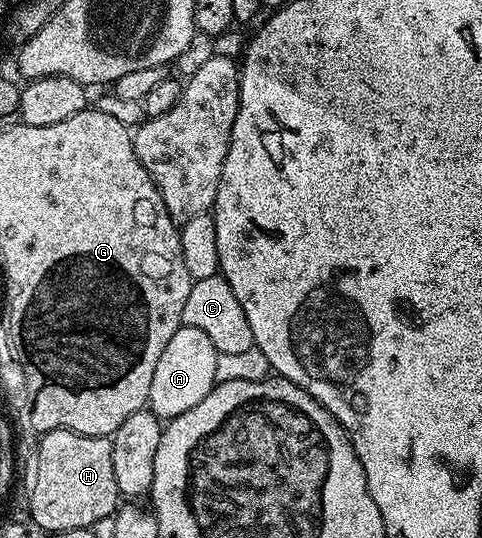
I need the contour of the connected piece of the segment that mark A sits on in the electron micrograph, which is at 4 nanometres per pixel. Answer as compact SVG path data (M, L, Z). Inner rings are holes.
M182 324L178 331L165 343L165 351L161 351L161 359L153 370L153 387L149 387L149 407L161 419L170 419L189 411L189 407L197 407L205 395L216 385L217 355L213 342L205 331L197 331L197 327Z

